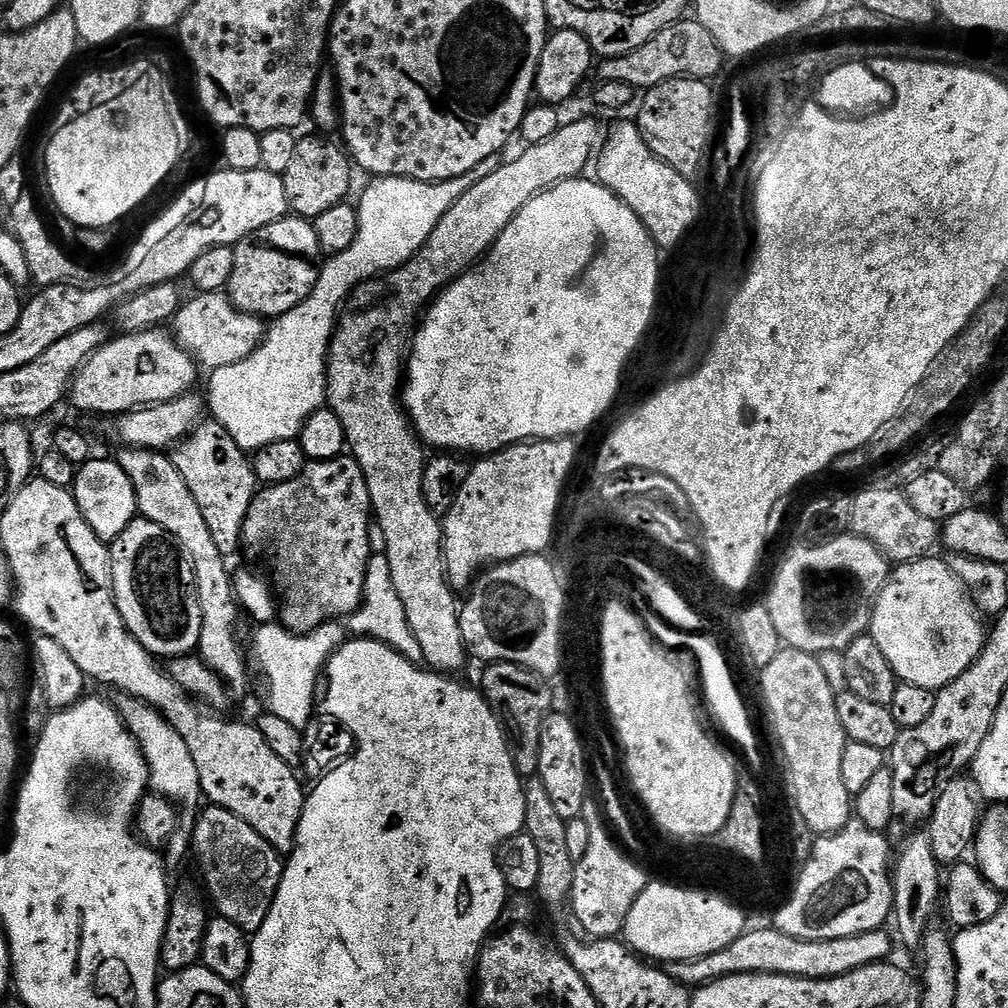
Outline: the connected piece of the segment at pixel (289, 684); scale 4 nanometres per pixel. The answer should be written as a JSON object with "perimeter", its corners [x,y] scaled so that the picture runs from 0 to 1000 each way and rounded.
{"perimeter":[[[271,617],[259,619],[253,625],[255,627],[250,631],[250,643],[254,646],[254,655],[258,658],[258,667],[262,670],[263,677],[266,678],[265,705],[269,709],[288,716],[288,720],[299,724],[305,722],[307,716],[312,712],[310,701],[315,698],[315,690],[313,694],[313,678],[316,675],[318,678],[319,668],[322,666],[325,656],[328,655],[330,647],[334,646],[338,639],[342,638],[342,620],[337,617],[326,617],[310,627],[295,629],[287,627],[279,618]]]}

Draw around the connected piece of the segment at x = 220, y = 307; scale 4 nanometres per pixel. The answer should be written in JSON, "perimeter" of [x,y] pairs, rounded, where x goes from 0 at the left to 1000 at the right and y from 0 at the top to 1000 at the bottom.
{"perimeter":[[[202,290],[191,295],[173,314],[173,333],[178,344],[182,348],[184,345],[187,348],[184,350],[195,362],[202,364],[203,361],[203,366],[209,367],[220,361],[234,361],[258,344],[264,332],[263,322],[258,322],[261,320],[255,314],[246,313],[233,306],[222,290]]]}

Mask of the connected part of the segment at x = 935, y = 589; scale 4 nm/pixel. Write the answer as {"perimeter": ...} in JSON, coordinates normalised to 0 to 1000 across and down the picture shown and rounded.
{"perimeter":[[[918,554],[908,556],[905,560],[892,561],[882,570],[881,578],[873,586],[873,592],[865,602],[865,618],[863,630],[871,637],[875,649],[879,649],[879,657],[887,665],[890,676],[907,681],[915,681],[932,685],[938,683],[950,669],[958,669],[961,661],[968,656],[970,649],[976,644],[978,619],[973,608],[968,606],[964,592],[959,583],[948,572],[948,568],[940,564],[936,555]]]}

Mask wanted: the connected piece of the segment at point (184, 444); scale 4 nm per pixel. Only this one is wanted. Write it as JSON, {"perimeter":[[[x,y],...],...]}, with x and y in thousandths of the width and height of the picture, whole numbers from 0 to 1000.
{"perimeter":[[[206,415],[174,441],[169,451],[173,462],[177,462],[177,470],[185,474],[196,506],[200,506],[200,514],[204,514],[204,522],[208,522],[208,530],[212,530],[212,542],[216,542],[223,554],[230,554],[234,547],[239,547],[244,510],[256,487],[247,449],[236,442],[213,415]]]}

